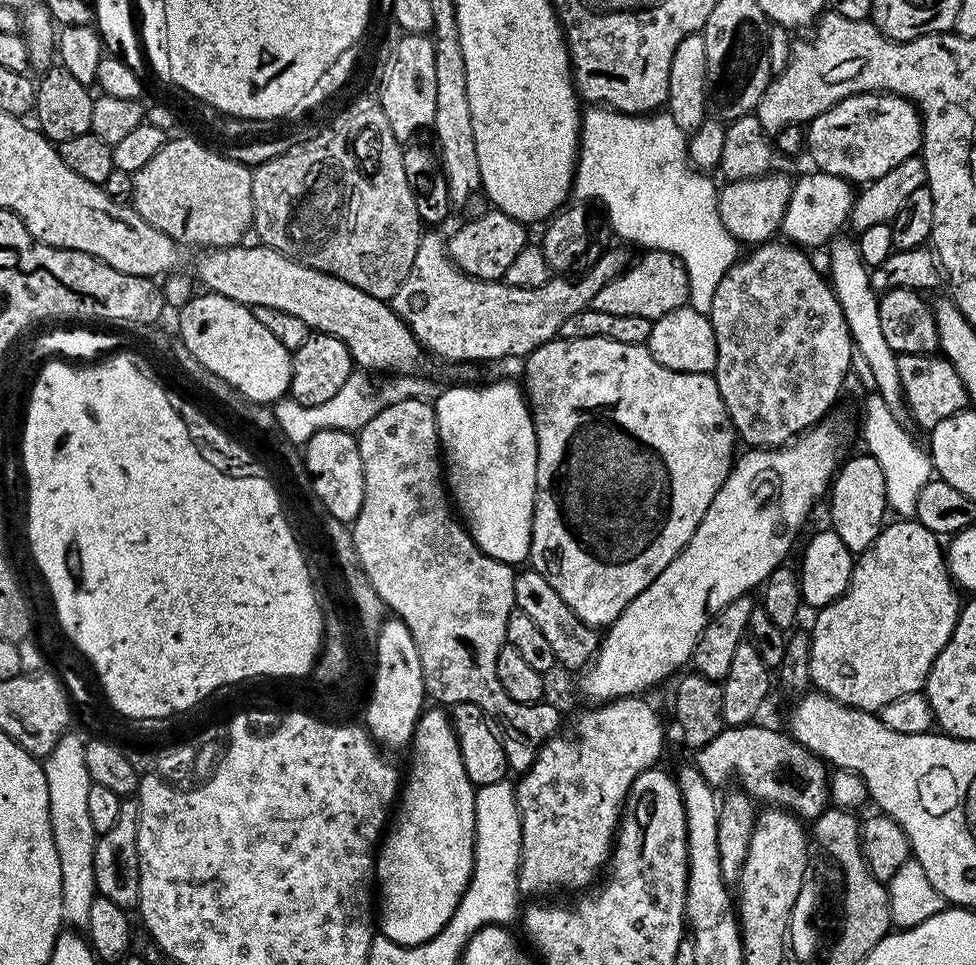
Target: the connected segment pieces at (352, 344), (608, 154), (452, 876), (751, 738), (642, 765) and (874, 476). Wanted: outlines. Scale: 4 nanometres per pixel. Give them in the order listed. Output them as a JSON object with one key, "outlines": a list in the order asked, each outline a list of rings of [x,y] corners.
{"outlines":[[[[257,246],[255,248],[214,248],[203,253],[204,256],[196,264],[196,272],[205,284],[209,293],[225,296],[249,308],[270,306],[270,310],[282,310],[282,314],[294,314],[294,318],[302,318],[312,332],[325,332],[338,338],[350,350],[353,365],[364,370],[390,372],[388,374],[412,374],[417,371],[416,363],[420,360],[422,349],[416,336],[408,329],[408,324],[392,309],[391,303],[378,298],[370,298],[370,294],[358,290],[358,286],[350,286],[350,282],[342,282],[342,278],[334,278],[322,270],[314,270],[297,260],[291,260],[273,248]]],[[[592,106],[583,113],[580,122],[580,146],[578,149],[578,159],[576,161],[576,174],[574,177],[574,192],[581,201],[597,200],[598,203],[604,204],[604,208],[608,211],[608,220],[612,223],[612,228],[621,236],[629,245],[641,244],[641,249],[655,250],[658,252],[669,252],[674,254],[686,266],[686,274],[688,275],[688,304],[694,310],[699,312],[711,313],[712,303],[714,302],[714,290],[718,290],[718,282],[722,282],[722,278],[726,274],[726,270],[730,270],[730,266],[736,263],[741,255],[741,245],[733,238],[726,226],[722,226],[720,215],[718,214],[718,184],[712,181],[711,175],[705,174],[692,167],[688,159],[688,136],[678,126],[678,122],[674,122],[674,118],[667,110],[657,110],[651,114],[642,116],[628,116],[624,112],[617,112],[615,108],[607,106]]],[[[432,706],[421,712],[412,735],[410,751],[412,765],[408,768],[408,781],[405,784],[403,781],[402,795],[398,800],[400,813],[397,816],[395,813],[394,823],[387,829],[379,845],[375,878],[378,885],[379,931],[386,938],[406,946],[433,940],[446,926],[446,922],[450,922],[460,895],[472,877],[476,849],[476,788],[470,778],[466,778],[466,766],[462,766],[462,754],[452,729],[452,718],[443,707]]],[[[760,722],[741,724],[739,726],[725,726],[714,738],[714,742],[708,742],[706,746],[695,749],[694,767],[706,778],[706,782],[713,786],[721,786],[731,776],[740,779],[739,787],[753,801],[765,800],[765,805],[779,806],[808,822],[815,822],[824,813],[830,804],[830,768],[819,756],[815,756],[806,746],[792,739],[787,731],[779,732],[776,728],[763,728]]],[[[637,694],[621,696],[599,706],[588,706],[592,708],[586,709],[572,728],[576,736],[557,734],[547,740],[527,772],[515,781],[516,805],[522,826],[521,893],[556,892],[559,888],[587,889],[596,871],[600,867],[601,871],[609,863],[628,792],[638,774],[657,763],[656,759],[664,748],[664,724],[644,699],[643,695]]],[[[861,454],[852,456],[843,461],[837,467],[835,477],[830,485],[830,497],[832,496],[832,524],[831,531],[846,542],[846,546],[859,554],[865,552],[878,538],[881,528],[886,523],[884,512],[889,511],[886,498],[886,478],[882,478],[882,466],[873,456]]]]}

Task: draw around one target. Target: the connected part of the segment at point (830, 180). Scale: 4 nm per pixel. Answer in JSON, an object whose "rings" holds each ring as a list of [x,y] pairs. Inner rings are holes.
{"rings":[[[812,170],[809,176],[797,179],[792,185],[790,202],[782,221],[783,239],[805,250],[823,249],[843,229],[840,227],[849,223],[853,199],[854,188],[849,181]]]}

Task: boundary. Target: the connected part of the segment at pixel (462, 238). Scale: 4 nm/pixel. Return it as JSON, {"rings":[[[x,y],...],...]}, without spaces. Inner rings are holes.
{"rings":[[[491,211],[484,212],[477,220],[462,225],[452,237],[449,235],[446,240],[446,255],[467,276],[474,276],[477,280],[499,281],[506,274],[506,270],[510,270],[514,258],[518,258],[524,245],[529,243],[530,236],[521,221],[502,211]]]}

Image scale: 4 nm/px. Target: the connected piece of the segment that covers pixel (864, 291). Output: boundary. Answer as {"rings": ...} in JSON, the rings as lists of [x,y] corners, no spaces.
{"rings":[[[845,234],[835,237],[827,245],[826,253],[832,261],[826,267],[827,275],[838,302],[842,306],[842,314],[846,314],[846,326],[852,335],[852,343],[855,351],[864,355],[864,364],[868,367],[868,372],[872,375],[872,380],[876,386],[875,391],[880,395],[886,406],[890,409],[890,414],[901,423],[909,419],[907,404],[904,400],[904,391],[901,388],[901,378],[898,375],[898,355],[894,350],[890,350],[886,338],[882,335],[882,322],[878,318],[878,306],[880,296],[872,289],[872,277],[870,269],[865,264],[860,253],[859,243],[852,240]]]}

